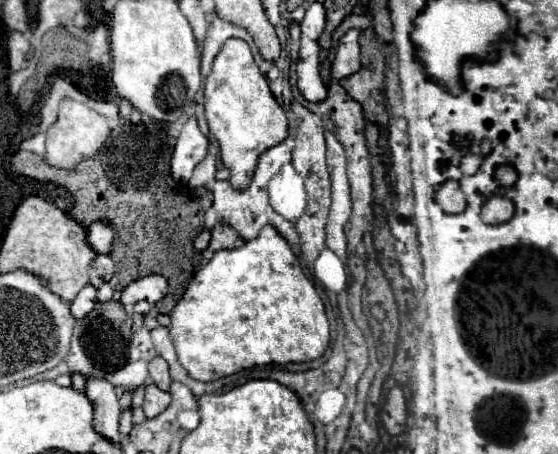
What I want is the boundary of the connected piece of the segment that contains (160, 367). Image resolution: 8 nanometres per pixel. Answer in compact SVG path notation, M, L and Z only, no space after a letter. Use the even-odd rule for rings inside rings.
M156 356L156 358L150 362L148 370L150 370L150 380L152 380L154 384L158 384L158 388L162 388L164 392L168 392L172 380L170 380L170 374L168 374L168 364L166 364L166 360L162 360L160 356Z

